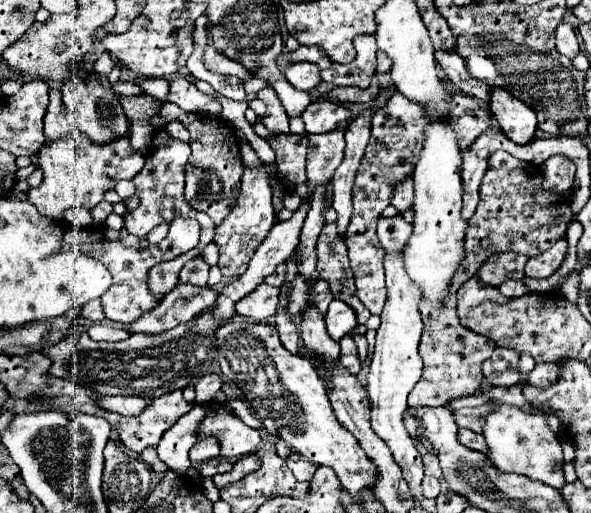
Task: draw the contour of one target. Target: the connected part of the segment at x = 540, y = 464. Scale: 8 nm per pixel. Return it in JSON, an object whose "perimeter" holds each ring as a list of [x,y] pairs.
{"perimeter":[[[495,400],[495,410],[485,416],[483,436],[487,442],[487,458],[495,464],[499,472],[523,474],[535,478],[553,488],[563,488],[563,448],[559,436],[551,432],[545,414],[533,414],[519,406]]]}

